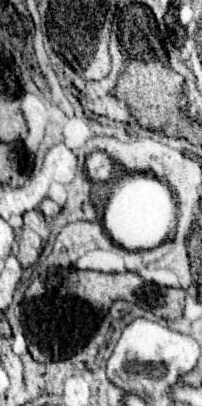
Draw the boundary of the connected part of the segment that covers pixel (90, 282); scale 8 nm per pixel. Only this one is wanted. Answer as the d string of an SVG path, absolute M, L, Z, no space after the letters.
M53 269L39 275L21 303L25 311L25 337L29 353L35 361L59 361L73 357L97 331L109 305L117 299L127 299L157 317L175 321L183 315L183 289L161 289L157 285L145 283L137 273L113 273L105 275L99 271L79 271L79 269Z

